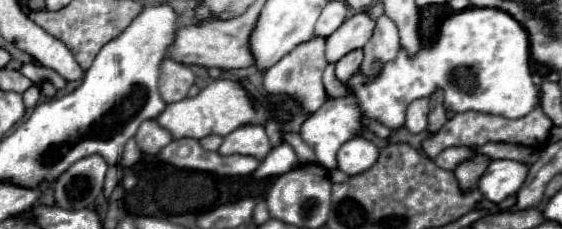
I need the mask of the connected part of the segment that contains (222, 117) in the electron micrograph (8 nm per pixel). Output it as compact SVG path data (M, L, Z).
M213 80L205 90L201 90L195 98L185 98L181 102L173 102L165 108L165 112L161 116L157 116L159 124L163 128L167 128L173 138L195 138L201 140L209 134L219 134L219 136L227 136L229 132L233 132L239 126L245 124L265 124L271 116L287 120L289 116L285 112L269 112L261 102L257 102L257 108L253 106L253 102L247 96L247 90L239 84L239 82L231 82L231 80Z

